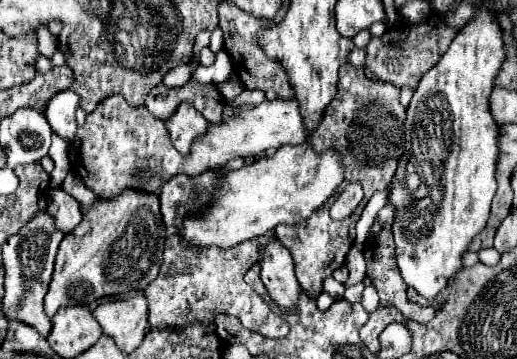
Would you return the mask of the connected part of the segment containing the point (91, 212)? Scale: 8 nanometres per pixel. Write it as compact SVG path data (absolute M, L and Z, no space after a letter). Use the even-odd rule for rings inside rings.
M75 173L65 177L61 189L83 203L85 217L59 245L53 279L45 297L45 313L53 317L61 307L87 305L107 295L143 291L145 285L159 275L163 261L165 225L157 195L127 189L111 201L103 201L97 199Z

